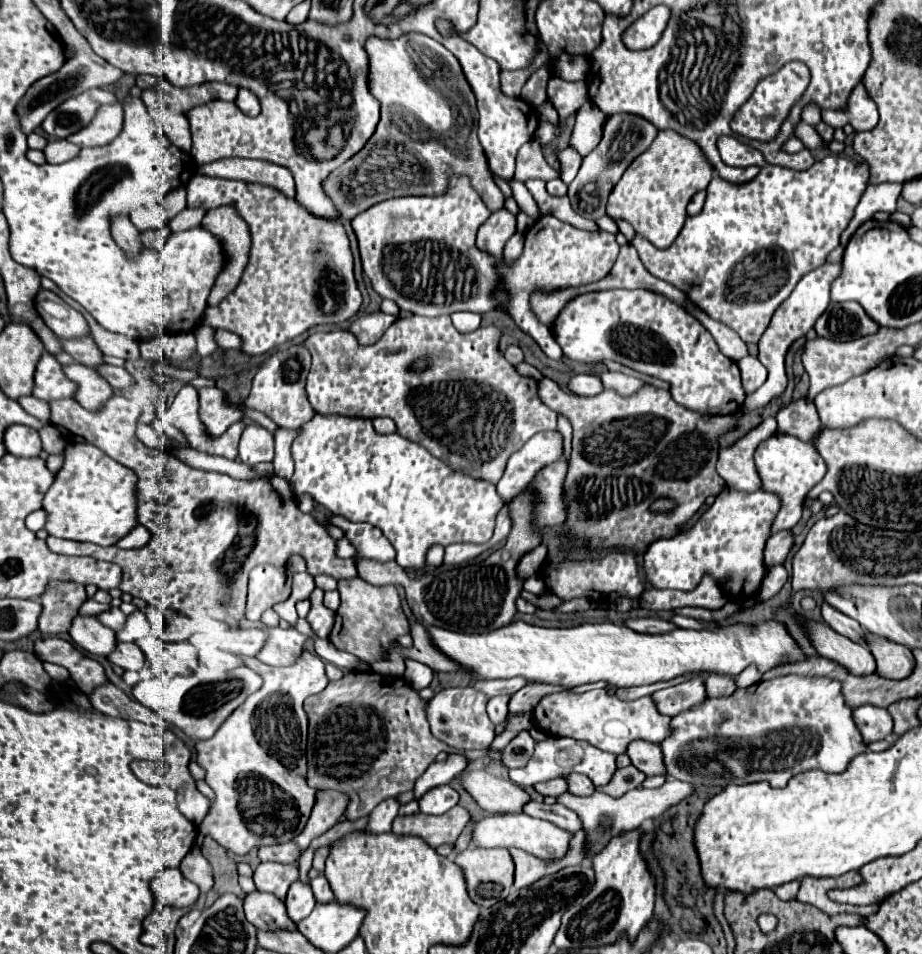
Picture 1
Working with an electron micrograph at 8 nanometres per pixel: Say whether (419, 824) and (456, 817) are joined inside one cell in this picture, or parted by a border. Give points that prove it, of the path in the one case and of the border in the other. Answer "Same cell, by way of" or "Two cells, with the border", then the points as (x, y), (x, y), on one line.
Same cell, by way of (437, 828)

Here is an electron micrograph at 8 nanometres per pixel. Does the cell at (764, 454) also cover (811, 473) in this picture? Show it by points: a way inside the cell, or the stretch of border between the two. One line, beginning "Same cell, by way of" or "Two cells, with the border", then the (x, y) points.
Same cell, by way of (803, 462)

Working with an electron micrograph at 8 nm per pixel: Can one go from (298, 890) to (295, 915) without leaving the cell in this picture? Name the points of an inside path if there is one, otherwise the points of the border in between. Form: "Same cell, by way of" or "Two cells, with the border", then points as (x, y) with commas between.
Same cell, by way of (299, 902)

